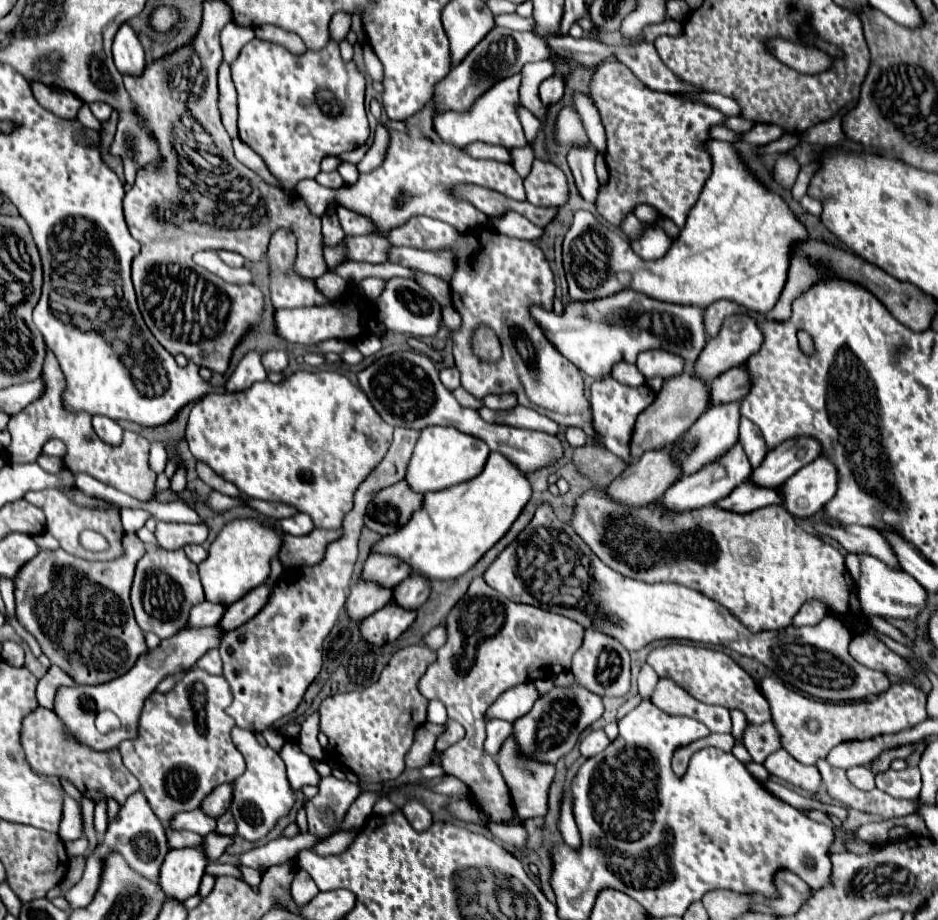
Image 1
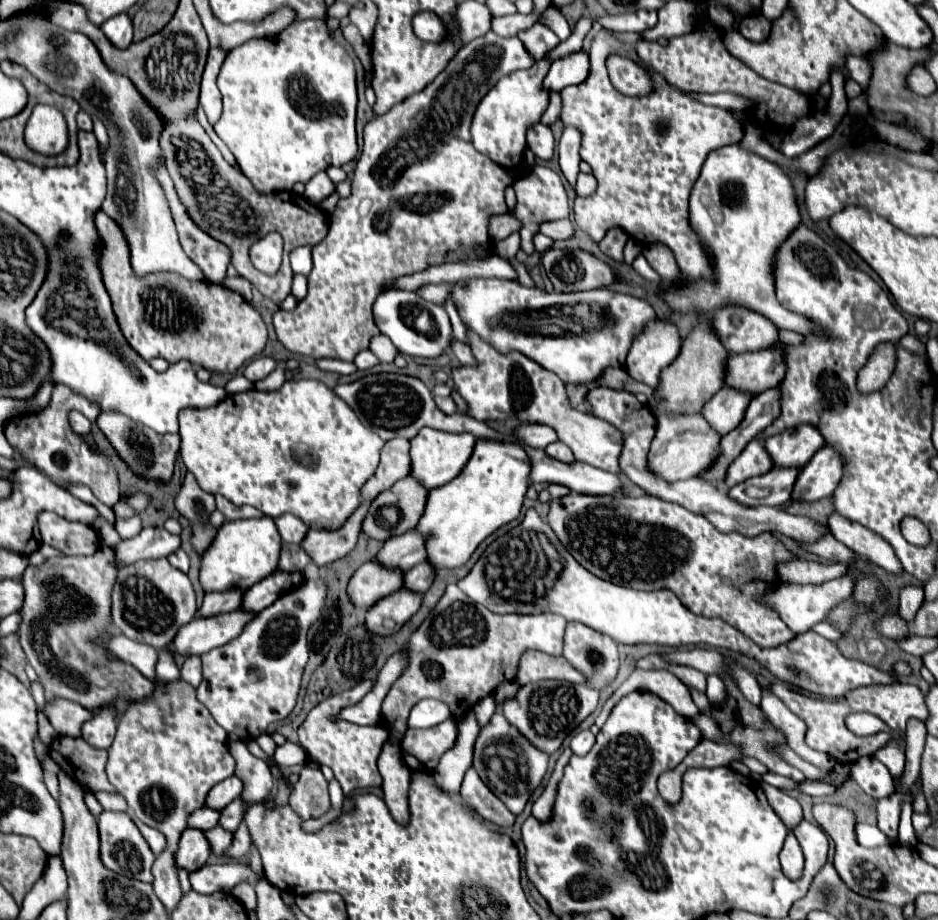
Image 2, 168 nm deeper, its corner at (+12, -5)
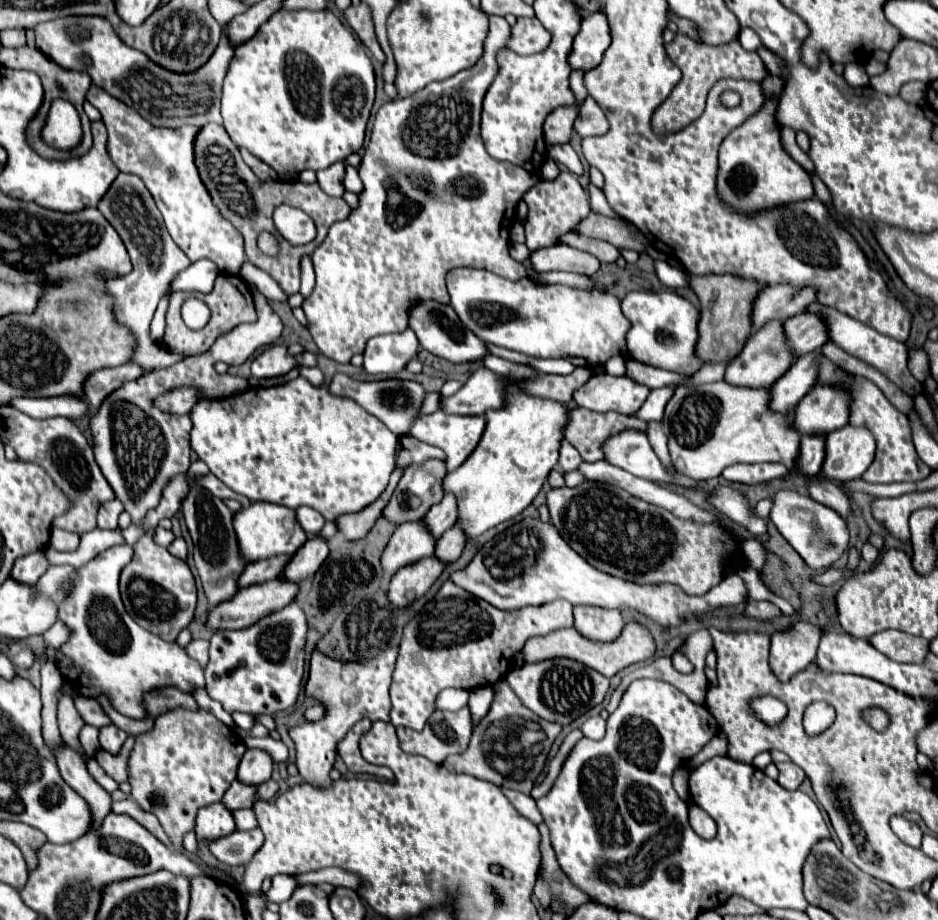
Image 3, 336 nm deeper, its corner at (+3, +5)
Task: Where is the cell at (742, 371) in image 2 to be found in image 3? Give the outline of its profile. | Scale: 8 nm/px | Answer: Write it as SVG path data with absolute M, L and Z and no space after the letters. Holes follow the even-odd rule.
M800 312L792 318L788 318L784 322L784 330L790 340L790 348L798 356L814 352L830 340L826 322L814 312Z

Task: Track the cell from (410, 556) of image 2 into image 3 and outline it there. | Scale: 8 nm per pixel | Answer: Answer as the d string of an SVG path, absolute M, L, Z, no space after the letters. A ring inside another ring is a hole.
M444 494L442 502L434 504L434 508L430 508L428 514L424 516L424 522L428 524L430 532L436 538L442 536L442 532L446 532L456 520L458 520L458 504L452 494Z

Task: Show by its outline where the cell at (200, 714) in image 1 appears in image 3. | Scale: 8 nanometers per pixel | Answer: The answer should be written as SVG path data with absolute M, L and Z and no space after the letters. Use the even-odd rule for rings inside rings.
M184 708L166 712L154 720L152 732L136 736L128 760L132 798L142 810L152 812L160 820L178 852L182 836L194 828L198 808L220 802L226 788L236 780L244 752L244 742L210 712L190 712Z

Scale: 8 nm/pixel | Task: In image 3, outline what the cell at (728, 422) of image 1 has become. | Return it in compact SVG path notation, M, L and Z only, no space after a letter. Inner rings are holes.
M772 320L770 324L764 324L758 330L752 330L752 334L746 338L746 344L742 352L728 364L726 370L726 382L730 384L740 384L748 388L762 388L774 384L794 362L796 354L790 352L788 340L784 336L784 328L780 320Z

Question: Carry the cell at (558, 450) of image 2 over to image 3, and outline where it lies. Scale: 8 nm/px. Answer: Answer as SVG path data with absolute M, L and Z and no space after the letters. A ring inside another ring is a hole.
M564 440L562 448L560 448L560 460L558 460L560 470L562 472L572 472L572 470L578 470L580 464L582 464L582 458L578 456L578 450L574 450L568 440Z

